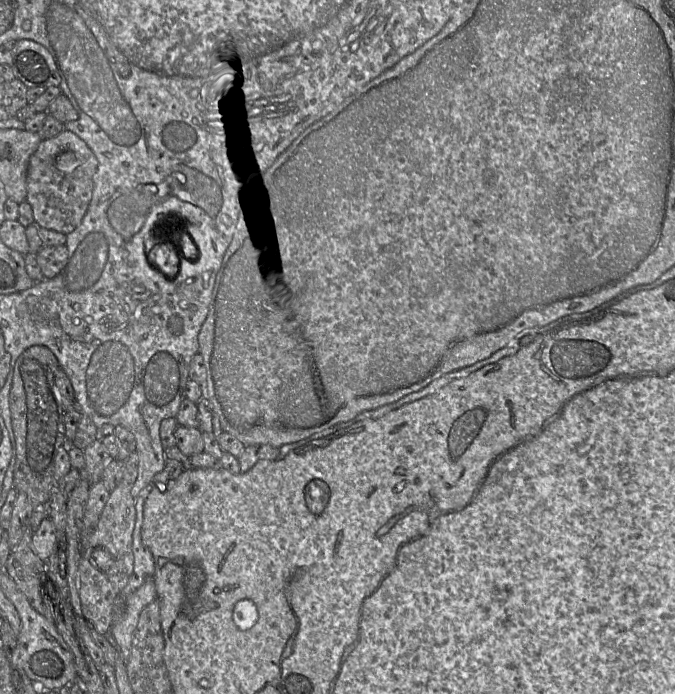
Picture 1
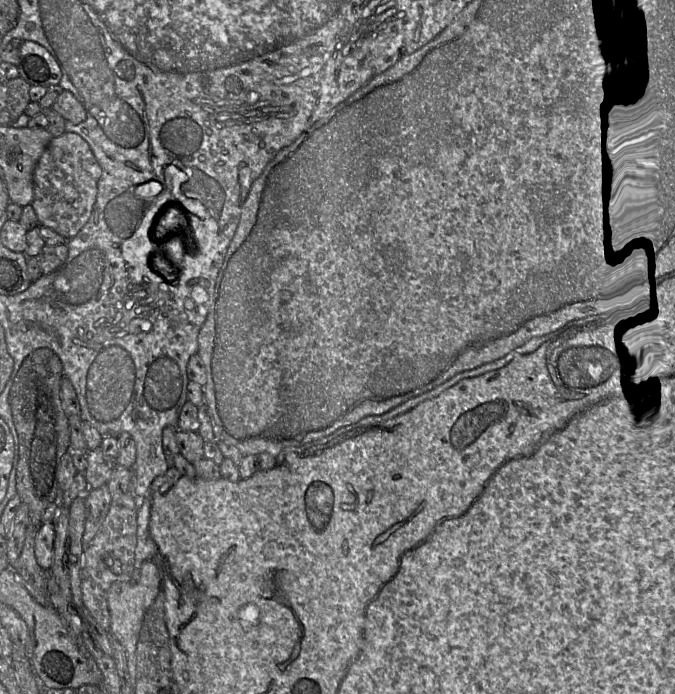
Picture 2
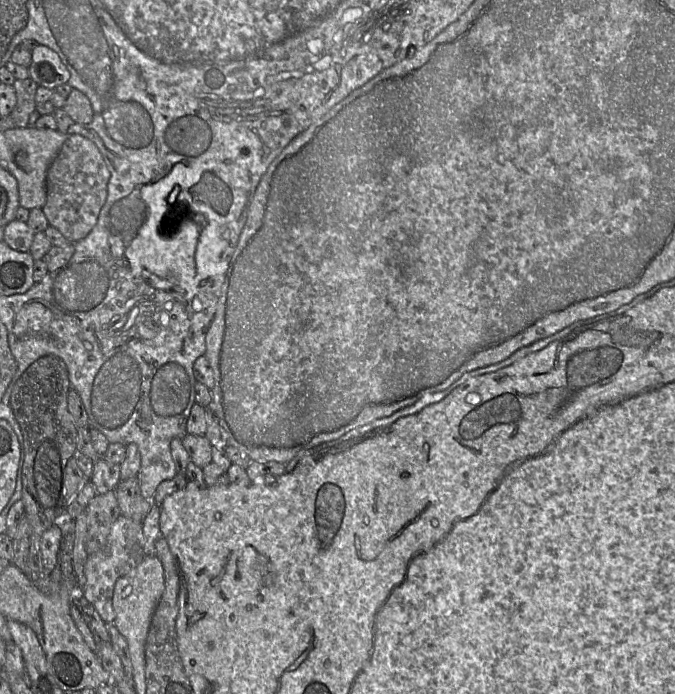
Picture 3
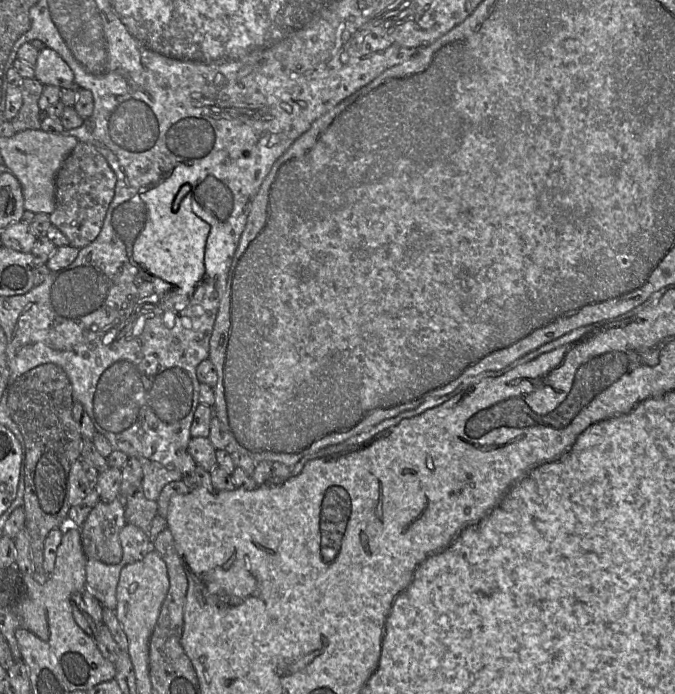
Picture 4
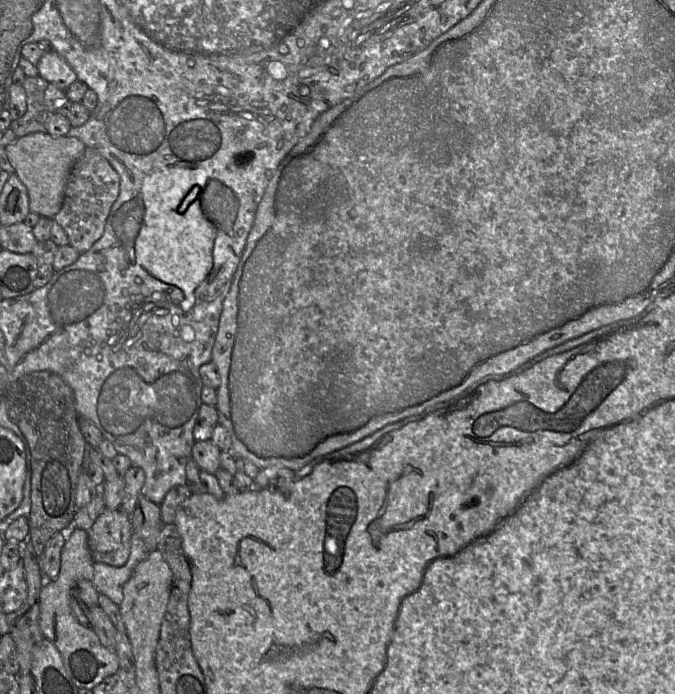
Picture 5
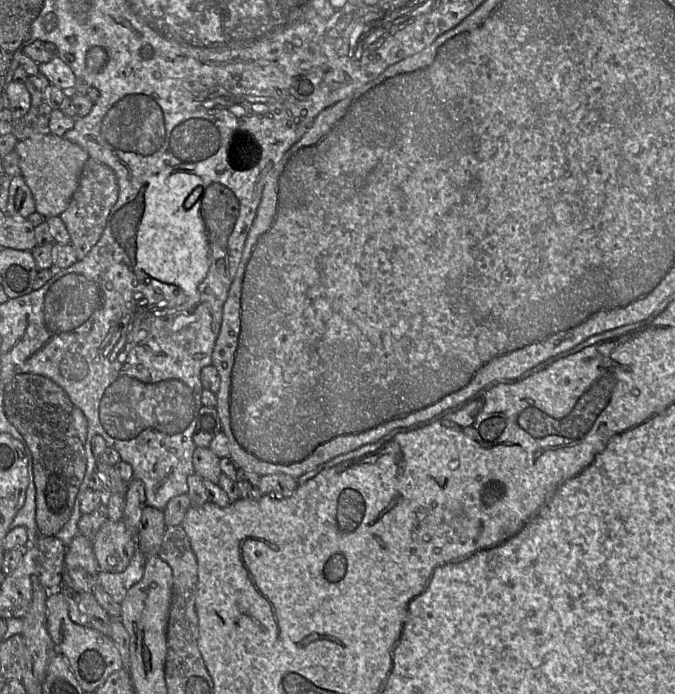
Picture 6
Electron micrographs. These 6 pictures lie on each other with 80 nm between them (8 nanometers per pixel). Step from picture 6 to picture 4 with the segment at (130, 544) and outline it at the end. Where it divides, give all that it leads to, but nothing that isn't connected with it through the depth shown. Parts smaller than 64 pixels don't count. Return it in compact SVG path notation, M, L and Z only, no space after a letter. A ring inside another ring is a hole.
M123 500L100 501L80 527L83 552L87 559L118 564L123 555L119 534L127 524Z

